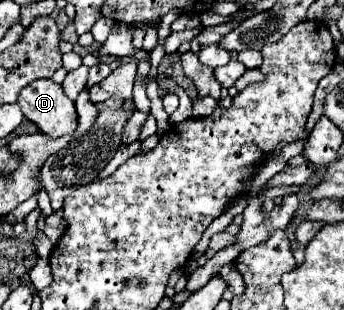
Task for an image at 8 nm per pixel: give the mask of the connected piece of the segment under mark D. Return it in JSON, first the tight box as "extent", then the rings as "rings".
{"extent":[17,80,77,138],"rings":[[[37,80],[21,90],[17,100],[27,120],[49,138],[73,134],[77,130],[75,102],[69,100],[53,80]]]}

